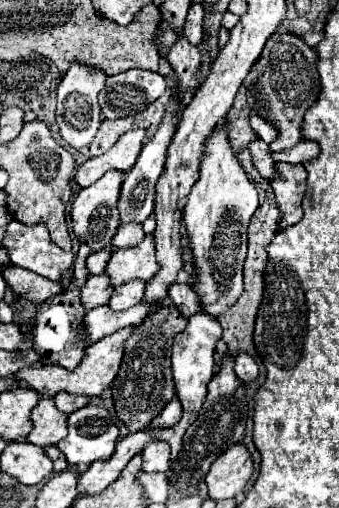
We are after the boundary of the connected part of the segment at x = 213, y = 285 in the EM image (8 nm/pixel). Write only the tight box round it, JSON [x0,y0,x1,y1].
[184,124,258,318]

